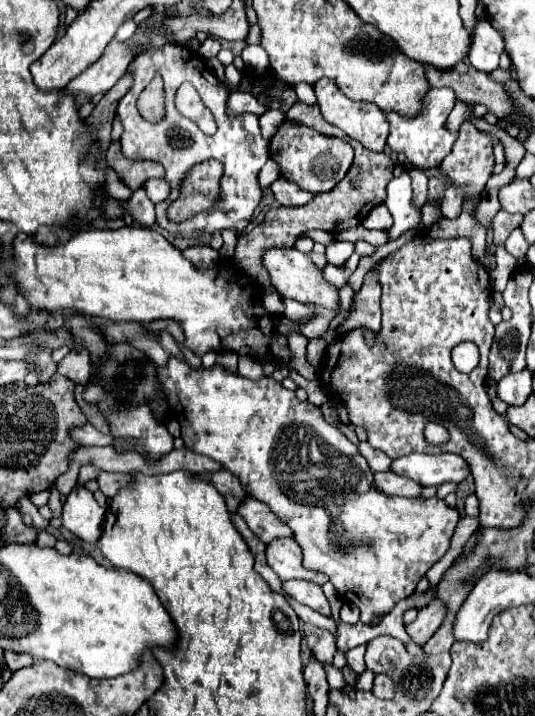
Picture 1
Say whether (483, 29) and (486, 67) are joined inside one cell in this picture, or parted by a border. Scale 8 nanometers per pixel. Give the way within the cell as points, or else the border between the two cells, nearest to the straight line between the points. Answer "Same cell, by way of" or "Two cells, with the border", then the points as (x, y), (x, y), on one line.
Same cell, by way of (480, 62)

